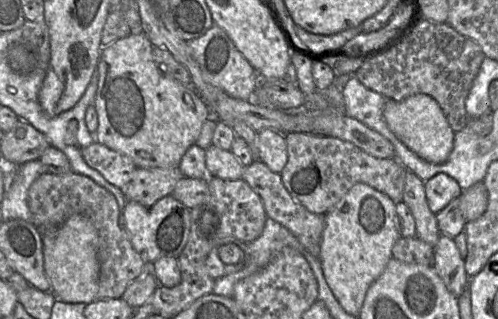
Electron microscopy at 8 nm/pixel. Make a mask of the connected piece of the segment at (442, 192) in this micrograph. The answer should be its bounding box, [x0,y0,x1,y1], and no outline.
[424,173,464,214]

